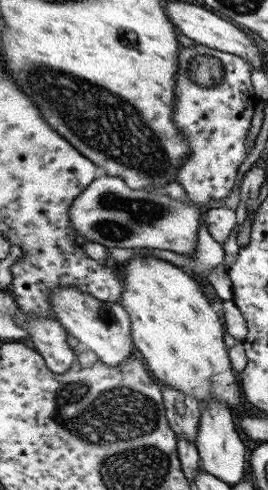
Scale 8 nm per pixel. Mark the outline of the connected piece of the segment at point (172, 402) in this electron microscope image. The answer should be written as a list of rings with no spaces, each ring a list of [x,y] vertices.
[[[165,385],[160,386],[160,396],[169,427],[175,435],[183,436],[187,441],[194,443],[200,412],[198,401]]]

